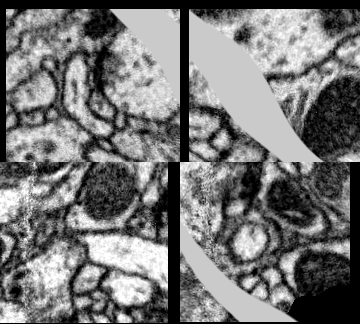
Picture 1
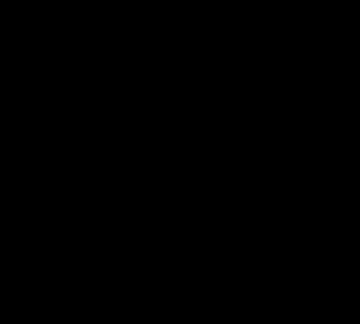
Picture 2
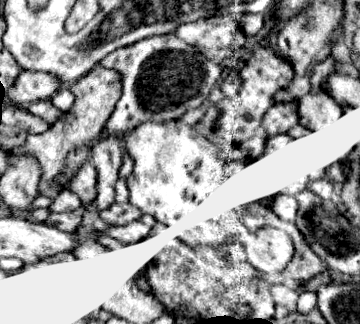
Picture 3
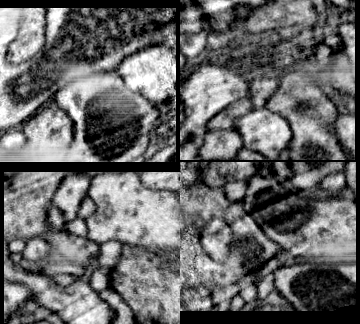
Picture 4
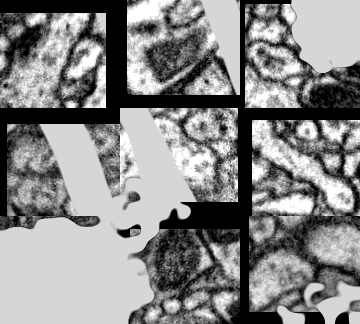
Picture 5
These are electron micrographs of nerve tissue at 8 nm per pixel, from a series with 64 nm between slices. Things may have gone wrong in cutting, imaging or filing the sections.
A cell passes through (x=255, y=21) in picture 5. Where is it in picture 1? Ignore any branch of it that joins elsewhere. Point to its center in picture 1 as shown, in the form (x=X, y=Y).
(x=88, y=280)

